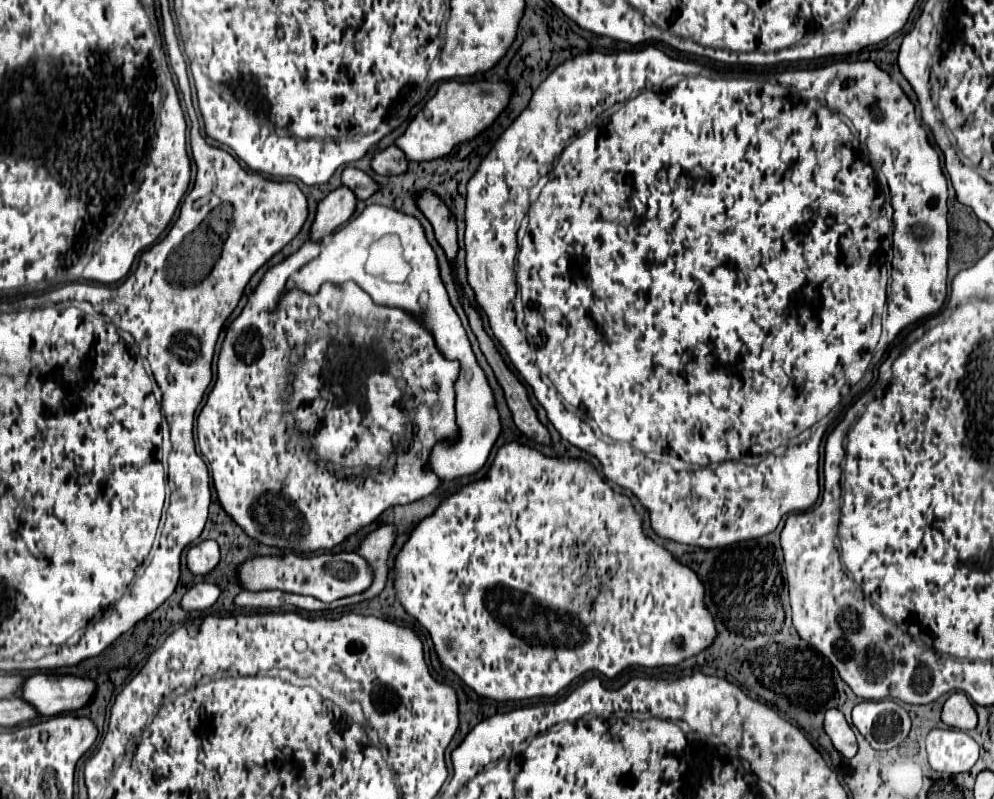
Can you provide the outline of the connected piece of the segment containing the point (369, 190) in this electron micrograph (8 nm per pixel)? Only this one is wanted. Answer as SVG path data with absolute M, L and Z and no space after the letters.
M346 167L342 171L342 185L350 187L358 199L368 199L376 191L376 183L360 169Z

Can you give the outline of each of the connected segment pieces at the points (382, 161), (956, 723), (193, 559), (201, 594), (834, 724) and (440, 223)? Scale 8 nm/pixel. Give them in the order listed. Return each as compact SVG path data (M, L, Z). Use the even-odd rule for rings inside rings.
M386 147L372 155L370 167L378 175L400 175L406 171L406 155L398 147Z
M954 693L944 703L942 721L948 727L962 729L962 731L970 731L970 729L976 727L978 717L976 717L976 709L970 703L970 699L964 693Z
M202 541L202 543L198 543L198 545L188 549L186 559L188 559L188 569L194 575L206 575L220 561L218 543L216 541Z
M196 583L186 591L186 595L180 601L180 607L186 613L204 611L216 603L218 595L220 595L220 589L214 583Z
M828 709L826 711L826 719L824 719L824 729L828 733L828 737L832 739L834 747L846 757L854 757L858 751L856 745L856 735L852 731L852 727L846 723L844 715L840 709Z
M424 191L424 195L420 195L420 209L432 223L438 243L444 247L444 251L448 251L448 259L454 259L456 251L458 251L456 223L454 223L454 217L450 215L448 207L444 207L444 203L440 203L440 199L436 199L436 195L428 195L428 191Z

